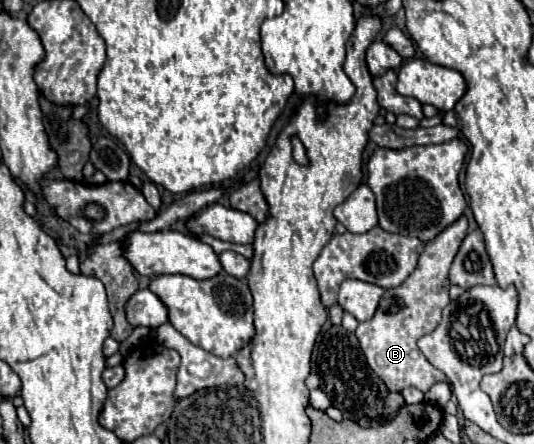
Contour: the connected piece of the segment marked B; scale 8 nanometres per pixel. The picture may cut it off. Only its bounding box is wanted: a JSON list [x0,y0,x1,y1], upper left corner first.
[355,216,467,392]

